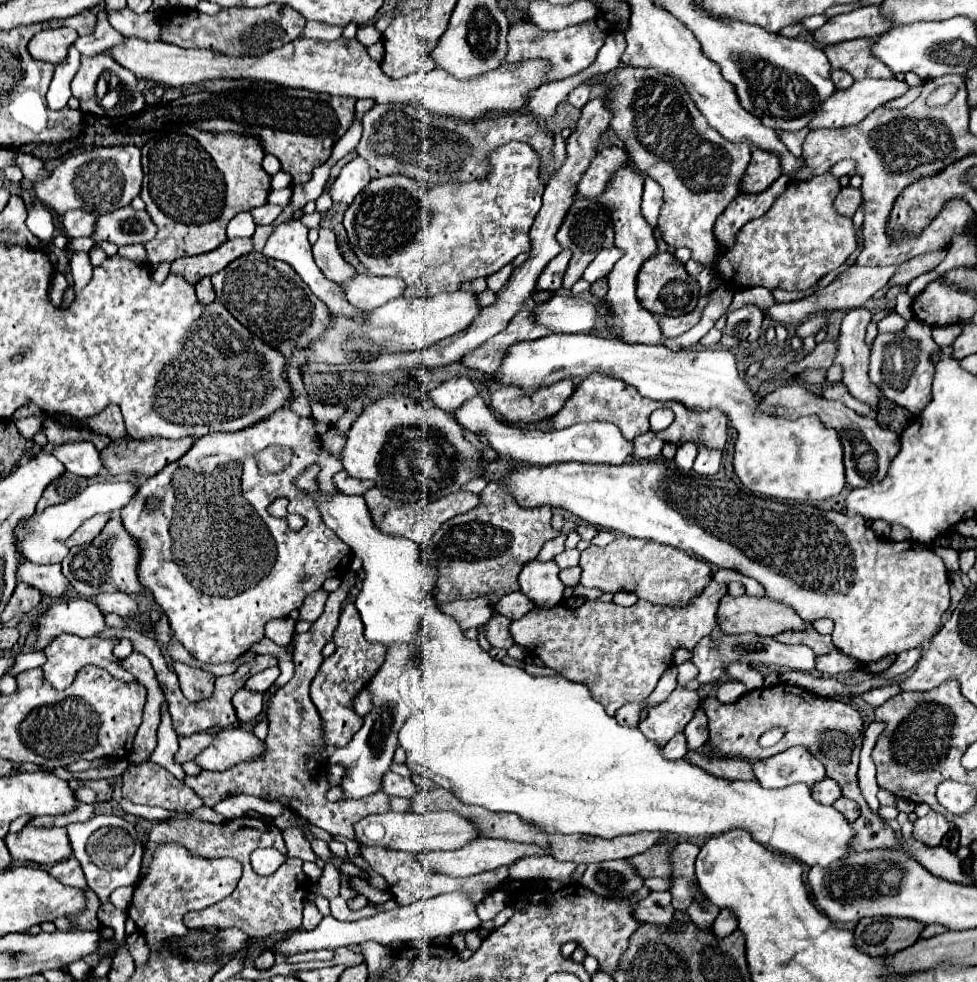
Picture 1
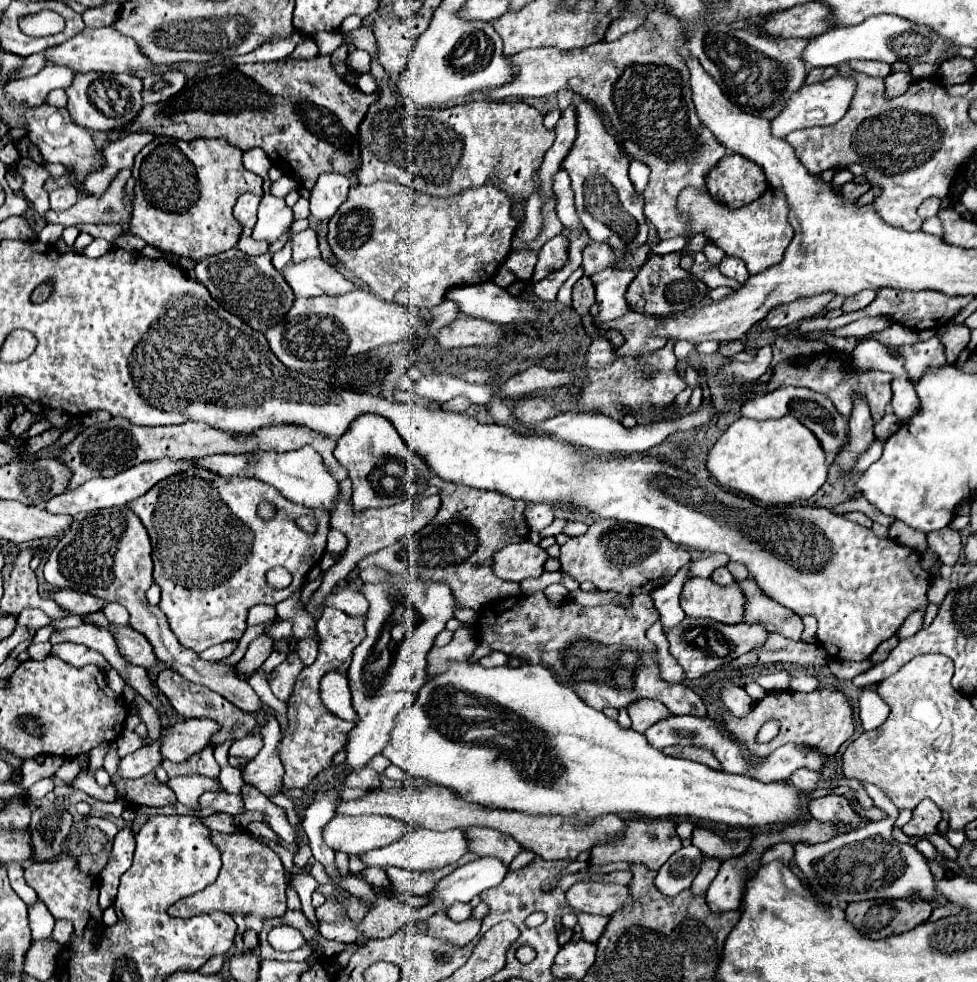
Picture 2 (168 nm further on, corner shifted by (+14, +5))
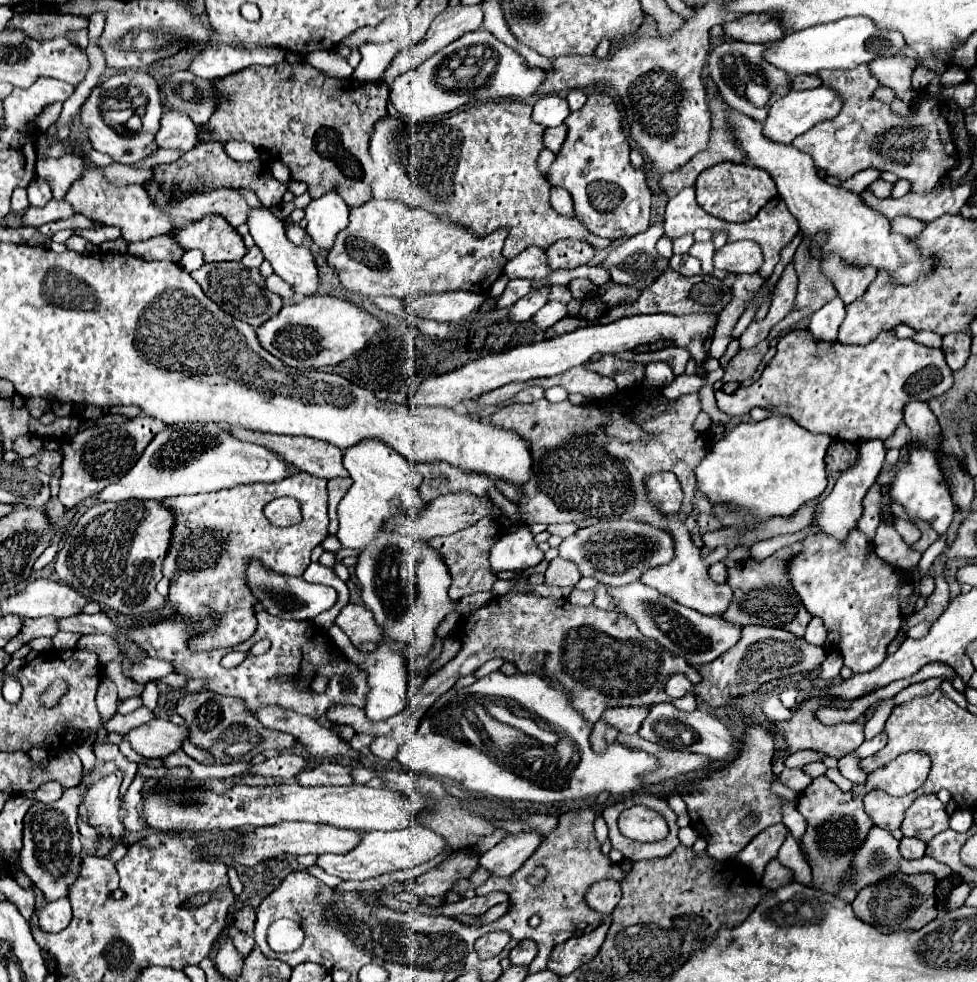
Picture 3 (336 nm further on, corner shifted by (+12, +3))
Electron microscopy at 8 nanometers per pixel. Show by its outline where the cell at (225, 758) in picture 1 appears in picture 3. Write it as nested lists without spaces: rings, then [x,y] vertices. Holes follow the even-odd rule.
[[[156,718],[130,730],[126,738],[140,756],[166,758],[182,748],[182,744],[190,738],[190,728]]]

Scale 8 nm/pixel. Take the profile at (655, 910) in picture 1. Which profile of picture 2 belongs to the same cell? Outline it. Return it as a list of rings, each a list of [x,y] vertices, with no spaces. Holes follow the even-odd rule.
[[[584,880],[584,882],[576,882],[566,892],[566,898],[576,912],[610,916],[628,900],[628,890],[626,886],[614,882]]]

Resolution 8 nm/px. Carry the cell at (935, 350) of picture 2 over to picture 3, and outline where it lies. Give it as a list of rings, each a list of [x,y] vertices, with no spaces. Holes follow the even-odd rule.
[[[792,330],[778,340],[778,352],[764,368],[758,382],[744,388],[740,386],[734,394],[716,392],[718,408],[730,416],[748,414],[756,406],[774,408],[778,414],[792,416],[800,426],[810,432],[826,434],[836,440],[864,442],[872,438],[886,440],[902,420],[902,408],[910,400],[928,402],[944,394],[952,386],[952,370],[948,368],[940,348],[928,348],[912,340],[898,340],[890,332],[882,332],[876,340],[864,346],[850,346],[840,342],[814,340],[808,330]]]

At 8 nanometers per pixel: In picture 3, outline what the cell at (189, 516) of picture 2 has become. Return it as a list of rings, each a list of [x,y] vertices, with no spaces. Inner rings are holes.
[[[306,472],[276,484],[248,484],[222,492],[176,496],[166,498],[162,504],[174,514],[172,542],[162,566],[162,574],[170,578],[168,600],[174,612],[192,624],[216,616],[216,624],[210,630],[190,636],[188,650],[192,652],[236,646],[254,634],[254,604],[258,598],[252,596],[246,580],[246,568],[252,560],[262,562],[274,574],[302,576],[310,564],[312,550],[328,538],[327,480]],[[280,496],[294,496],[300,502],[300,524],[276,528],[268,522],[262,508]]]

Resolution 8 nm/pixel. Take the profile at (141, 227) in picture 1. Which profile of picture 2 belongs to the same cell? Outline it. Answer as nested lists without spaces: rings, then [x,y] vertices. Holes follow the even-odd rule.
[[[133,166],[123,169],[110,188],[100,196],[84,196],[68,210],[48,210],[44,220],[50,224],[74,226],[80,222],[116,222],[124,226],[130,212],[124,210],[123,188],[131,177]]]

